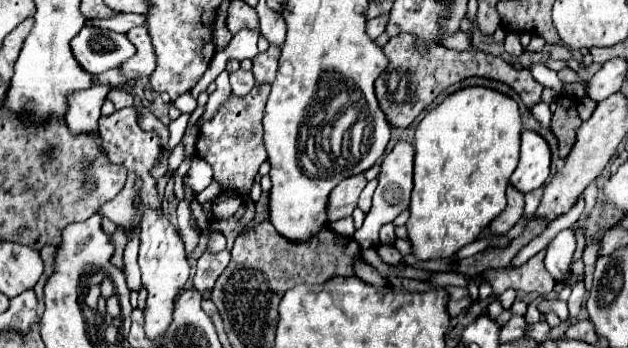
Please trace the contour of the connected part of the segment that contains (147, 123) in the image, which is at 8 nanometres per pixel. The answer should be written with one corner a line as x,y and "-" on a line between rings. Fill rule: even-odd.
144,111
142,121
138,121
138,123
140,123
140,127
142,127
142,129
146,129
146,131
156,131
156,133
160,135
162,145
164,145
164,147
168,145
168,139
170,139
168,125
164,125
160,119
156,119
156,115
152,115
152,113
146,113
146,111

